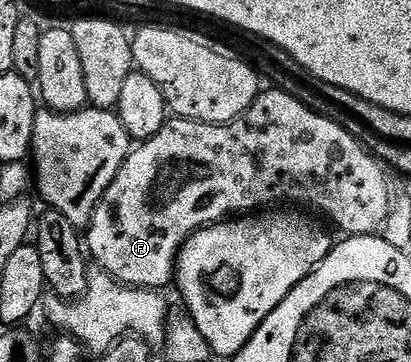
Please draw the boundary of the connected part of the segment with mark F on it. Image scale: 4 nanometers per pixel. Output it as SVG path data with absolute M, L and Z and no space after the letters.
M260 91L259 97L249 106L249 110L245 110L236 120L230 120L227 124L202 124L196 120L168 119L156 136L142 141L128 154L127 161L121 166L117 178L113 178L109 190L105 190L101 202L95 207L95 212L91 215L91 220L85 229L85 248L90 259L94 263L96 260L99 263L96 265L102 271L110 274L119 283L127 285L128 288L163 290L166 289L167 283L170 285L174 281L175 260L179 257L179 251L183 249L183 243L194 232L208 228L210 224L218 224L228 218L238 217L240 214L255 214L260 210L270 209L272 206L298 206L312 213L320 212L324 216L322 219L328 225L336 224L343 231L344 237L376 235L386 225L387 215L391 213L393 207L393 191L391 192L391 184L387 181L389 174L384 165L380 164L360 143L360 137L355 132L354 134L346 132L337 121L331 120L335 118L316 110L312 105L304 104L295 96L290 96L288 92L270 91Z

